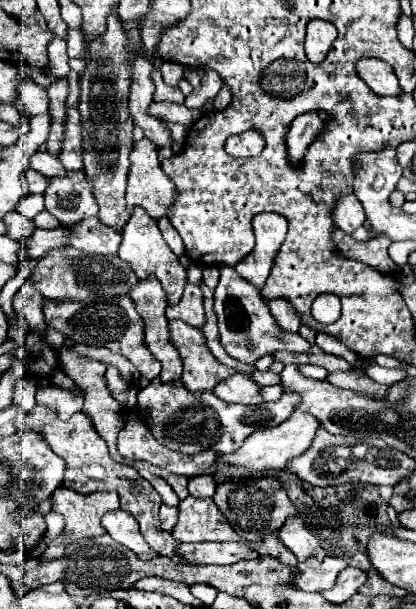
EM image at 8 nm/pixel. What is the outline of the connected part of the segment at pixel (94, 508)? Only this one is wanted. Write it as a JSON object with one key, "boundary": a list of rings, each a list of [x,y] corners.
{"boundary":[[[59,487],[53,493],[53,509],[61,511],[65,517],[63,541],[73,543],[85,537],[99,537],[105,533],[101,517],[109,507],[119,507],[119,497],[115,493],[91,493],[81,495],[77,491]]]}

